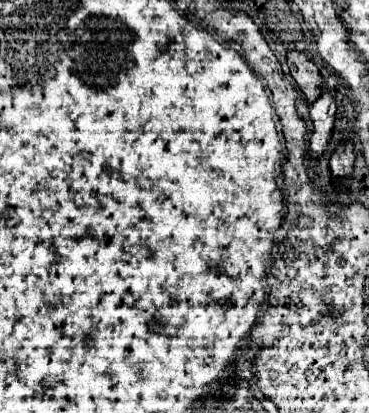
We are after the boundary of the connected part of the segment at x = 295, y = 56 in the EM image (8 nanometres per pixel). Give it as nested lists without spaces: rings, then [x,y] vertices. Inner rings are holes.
[[[289,50],[287,52],[287,64],[289,64],[291,76],[295,78],[297,86],[305,94],[307,102],[313,104],[317,100],[317,96],[321,94],[321,84],[323,84],[317,66],[299,50]]]

